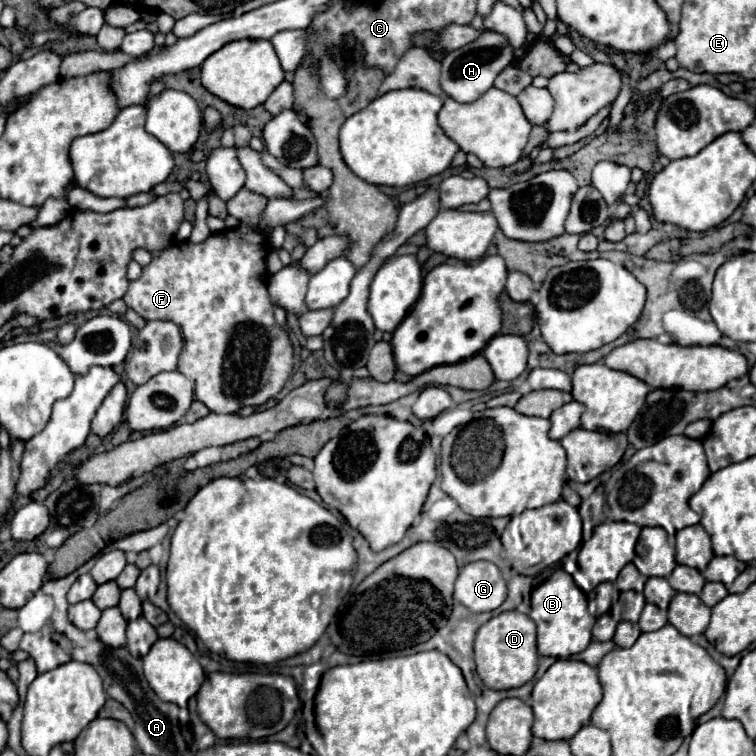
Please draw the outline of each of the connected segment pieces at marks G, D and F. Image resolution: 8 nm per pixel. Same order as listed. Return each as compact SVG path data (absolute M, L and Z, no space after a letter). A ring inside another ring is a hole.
M472 562L460 570L454 596L472 612L490 612L506 600L506 592L506 580L492 562Z
M510 610L490 618L476 634L474 662L480 680L492 690L518 688L534 678L538 670L536 652L536 624L522 612Z
M242 188L232 200L228 200L228 212L240 220L240 226L222 234L212 234L200 244L178 242L162 252L152 254L152 262L144 268L142 276L130 282L124 296L128 308L136 310L144 320L172 320L182 328L184 350L180 354L178 370L194 380L194 398L204 402L212 412L232 414L244 406L260 406L274 398L292 374L290 362L290 338L288 332L276 324L272 304L268 296L268 240L258 232L258 220L266 206L266 198ZM288 350L288 376L270 376L276 368L276 358Z

